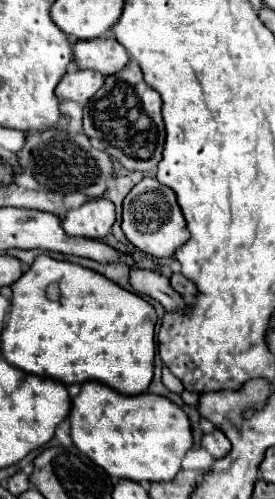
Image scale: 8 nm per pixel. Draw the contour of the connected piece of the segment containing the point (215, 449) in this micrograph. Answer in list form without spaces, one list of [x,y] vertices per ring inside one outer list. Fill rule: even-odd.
[[[215,429],[215,431],[209,433],[209,435],[205,435],[203,441],[201,441],[201,445],[203,445],[203,447],[205,447],[205,449],[215,457],[215,459],[225,457],[225,455],[229,453],[229,449],[231,449],[229,439],[227,439],[225,433],[219,431],[219,429]]]

